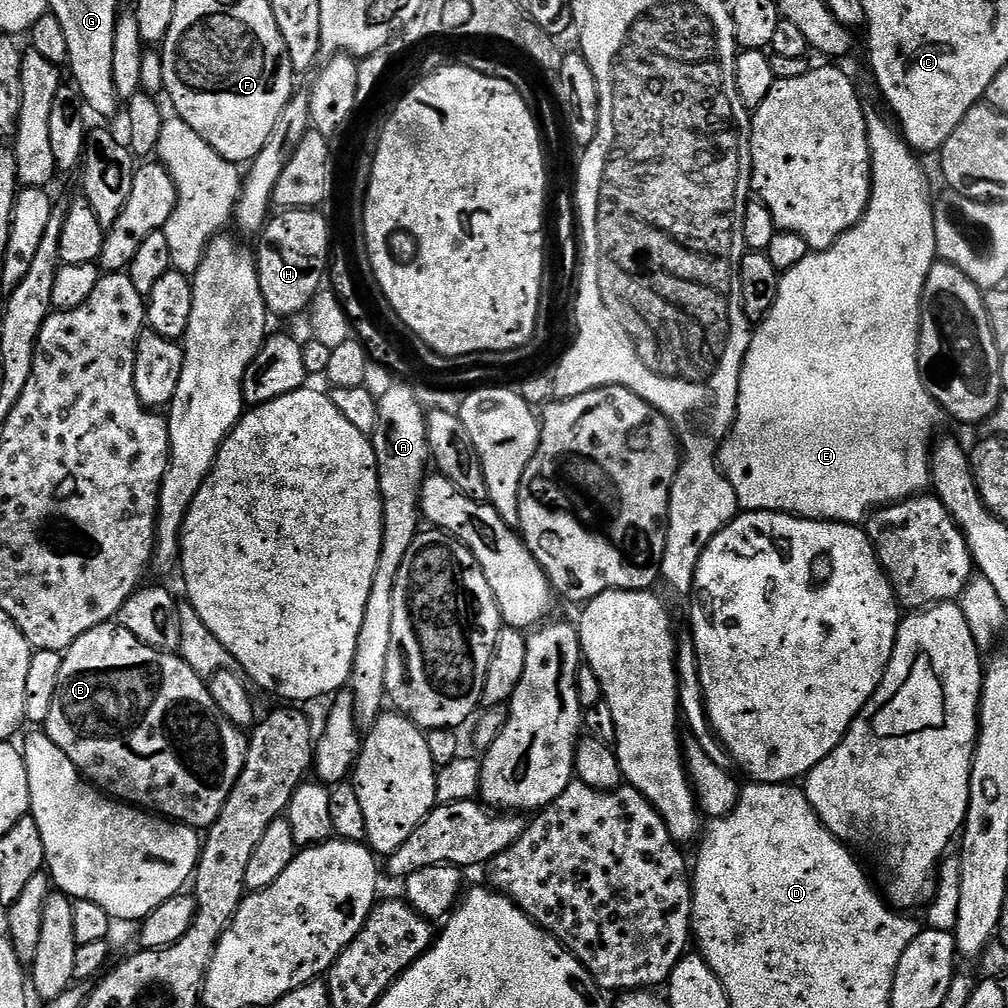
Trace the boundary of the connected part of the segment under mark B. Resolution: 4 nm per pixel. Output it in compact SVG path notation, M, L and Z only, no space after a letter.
M109 622L94 626L94 630L86 630L82 638L78 638L63 653L60 669L56 672L56 689L52 692L52 701L48 704L48 737L74 762L80 775L91 782L101 792L109 795L114 800L143 808L153 814L159 814L177 824L187 824L190 828L207 830L215 822L222 806L226 806L226 798L230 798L230 790L234 790L234 782L242 774L244 759L248 753L248 742L245 733L235 728L228 719L214 706L214 698L210 698L210 690L205 677L194 674L190 666L178 654L159 652L156 648L146 646L130 630L123 628L119 622Z

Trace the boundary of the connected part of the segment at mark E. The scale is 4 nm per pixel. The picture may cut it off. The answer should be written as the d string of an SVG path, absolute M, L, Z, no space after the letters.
M872 111L866 116L868 149L872 155L872 196L868 199L864 216L850 231L842 234L834 246L825 252L813 251L802 258L798 266L781 275L776 304L755 325L752 341L744 355L736 420L718 449L718 463L730 486L734 486L737 505L745 512L788 512L791 516L801 516L807 520L836 520L839 524L859 525L873 510L885 504L894 504L897 500L907 500L929 487L930 445L937 435L936 427L940 424L942 409L930 390L926 390L920 373L920 359L916 355L920 349L922 294L932 265L938 260L934 242L934 204L931 199L928 201L928 180L915 160L917 157L913 149L908 147L907 140L893 127L889 117L885 116Z

